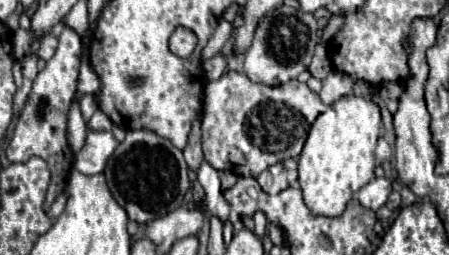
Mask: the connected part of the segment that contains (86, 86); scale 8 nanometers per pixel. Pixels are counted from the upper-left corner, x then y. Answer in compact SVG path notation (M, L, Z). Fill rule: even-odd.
M82 56L82 66L80 66L80 76L78 76L77 90L75 94L75 101L80 100L82 94L96 95L100 89L100 80L94 74L94 70L90 68L86 56Z

